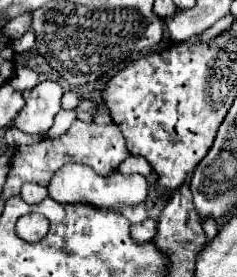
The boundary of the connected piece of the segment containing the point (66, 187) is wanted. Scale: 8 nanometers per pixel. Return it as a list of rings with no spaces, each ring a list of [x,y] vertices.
[[[67,163],[63,165],[51,179],[49,183],[49,197],[55,199],[57,203],[93,203],[97,207],[111,207],[119,209],[123,203],[125,205],[137,205],[145,201],[149,185],[143,175],[121,175],[113,173],[113,177],[101,177],[97,175],[91,167],[79,165],[79,163]]]

